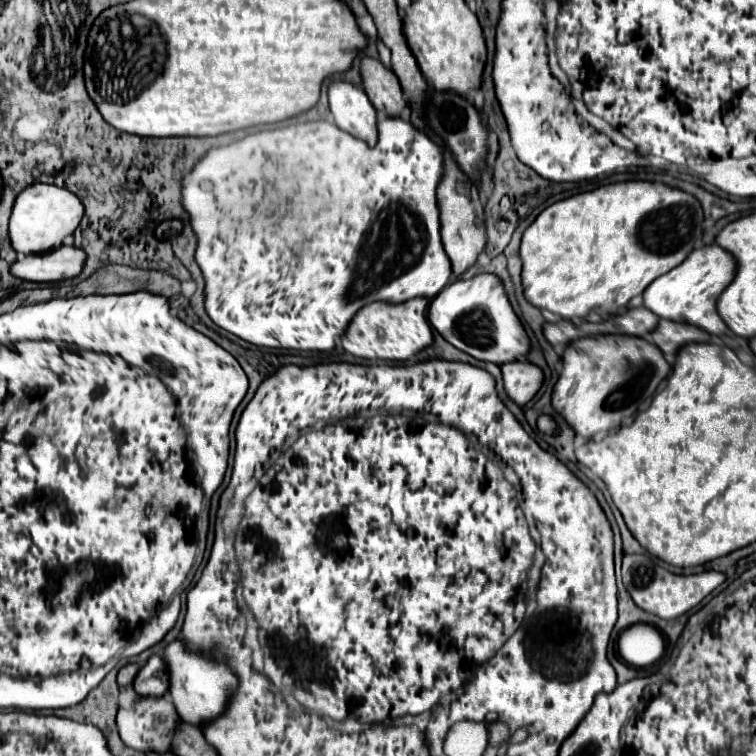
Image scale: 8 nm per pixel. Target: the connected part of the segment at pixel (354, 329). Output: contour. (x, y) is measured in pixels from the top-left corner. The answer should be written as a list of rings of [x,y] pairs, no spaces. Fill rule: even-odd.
[[[412,299],[398,305],[372,303],[360,309],[360,313],[348,325],[342,347],[348,355],[358,359],[384,359],[384,361],[406,361],[424,347],[432,345],[432,327],[426,321],[428,299]]]

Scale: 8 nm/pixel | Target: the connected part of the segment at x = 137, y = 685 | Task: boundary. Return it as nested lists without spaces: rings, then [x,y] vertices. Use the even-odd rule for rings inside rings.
[[[152,655],[134,679],[134,689],[144,697],[160,697],[170,687],[170,673],[162,655]]]

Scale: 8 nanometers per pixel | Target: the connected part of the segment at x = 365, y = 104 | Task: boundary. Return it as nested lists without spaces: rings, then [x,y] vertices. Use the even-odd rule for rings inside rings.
[[[334,79],[328,85],[328,101],[334,123],[342,131],[364,139],[370,145],[376,143],[376,109],[364,89],[350,81]]]

